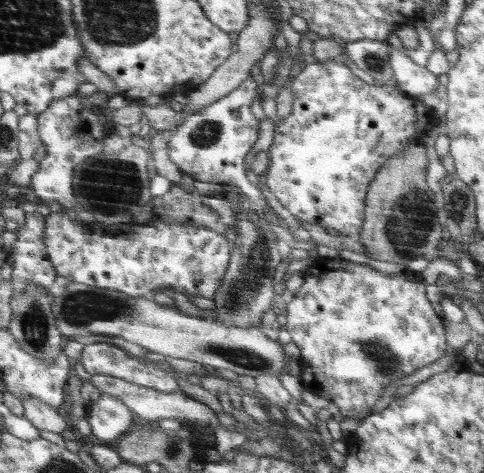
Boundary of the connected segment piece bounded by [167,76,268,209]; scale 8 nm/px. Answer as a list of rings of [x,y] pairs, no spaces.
[[[248,77],[238,88],[216,102],[195,110],[186,120],[179,123],[176,129],[168,135],[168,156],[183,172],[194,180],[207,183],[234,183],[239,189],[239,195],[262,209],[268,206],[265,196],[260,190],[248,182],[244,170],[244,158],[252,144],[258,140],[258,120],[252,116],[250,106],[252,100],[260,95],[260,87],[253,77]]]

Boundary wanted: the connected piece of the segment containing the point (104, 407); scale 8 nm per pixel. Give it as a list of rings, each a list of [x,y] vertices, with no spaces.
[[[100,394],[99,400],[88,405],[86,409],[91,434],[106,443],[120,438],[126,432],[126,428],[130,428],[134,418],[133,410],[130,410],[129,406],[106,394]]]

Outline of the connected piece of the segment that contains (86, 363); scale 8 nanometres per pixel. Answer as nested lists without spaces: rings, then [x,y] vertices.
[[[105,342],[86,345],[78,359],[84,370],[94,375],[108,374],[121,380],[166,393],[179,392],[179,380],[166,370],[140,363],[124,349]]]

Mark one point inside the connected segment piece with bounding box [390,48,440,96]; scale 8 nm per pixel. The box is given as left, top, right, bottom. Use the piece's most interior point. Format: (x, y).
(413, 79)

